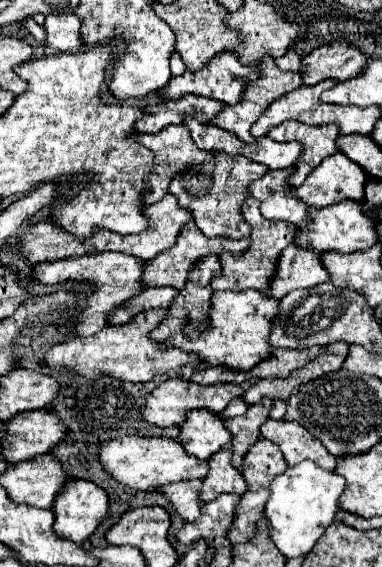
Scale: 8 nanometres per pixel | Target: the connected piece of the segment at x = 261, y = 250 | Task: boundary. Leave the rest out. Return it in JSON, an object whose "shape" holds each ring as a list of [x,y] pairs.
{"shape":[[[247,198],[247,202],[243,204],[243,218],[251,224],[253,232],[251,232],[251,246],[245,254],[233,256],[223,252],[219,256],[221,264],[223,264],[223,272],[221,276],[211,280],[211,288],[213,290],[231,290],[231,292],[243,292],[243,290],[259,290],[259,292],[269,292],[269,280],[273,280],[275,272],[277,272],[277,256],[281,256],[281,252],[295,242],[295,234],[297,228],[289,226],[285,222],[275,222],[275,220],[267,220],[265,216],[261,216],[259,212],[259,204],[253,198]]]}

